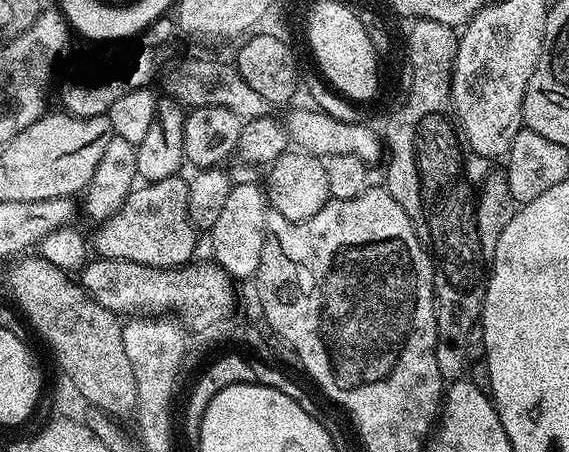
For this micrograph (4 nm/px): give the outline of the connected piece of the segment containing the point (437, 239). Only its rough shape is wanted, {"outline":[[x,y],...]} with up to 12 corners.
{"outline":[[415,20],[386,190],[434,268],[436,356],[467,376],[502,229],[505,168],[452,110],[457,32]]}

